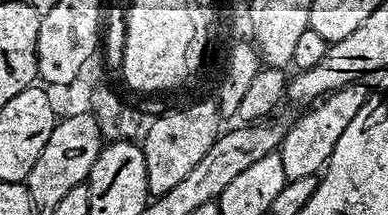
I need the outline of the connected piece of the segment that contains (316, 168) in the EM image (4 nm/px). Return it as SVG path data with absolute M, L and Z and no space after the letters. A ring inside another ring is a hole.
M363 82L344 84L342 88L330 93L322 102L316 103L312 107L316 107L312 112L305 113L299 121L296 119L292 123L291 129L287 131L282 144L277 149L281 158L281 167L285 170L285 178L288 181L319 176L326 169L327 162L337 146L337 138L341 138L349 122L356 120L364 111L363 103L367 100L367 88L359 83Z

